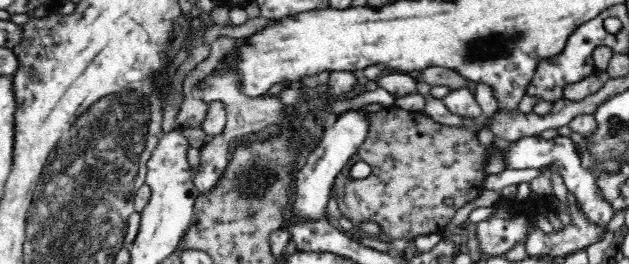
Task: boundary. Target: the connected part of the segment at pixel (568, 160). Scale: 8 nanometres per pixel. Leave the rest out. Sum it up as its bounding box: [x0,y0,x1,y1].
[507,136,613,227]

